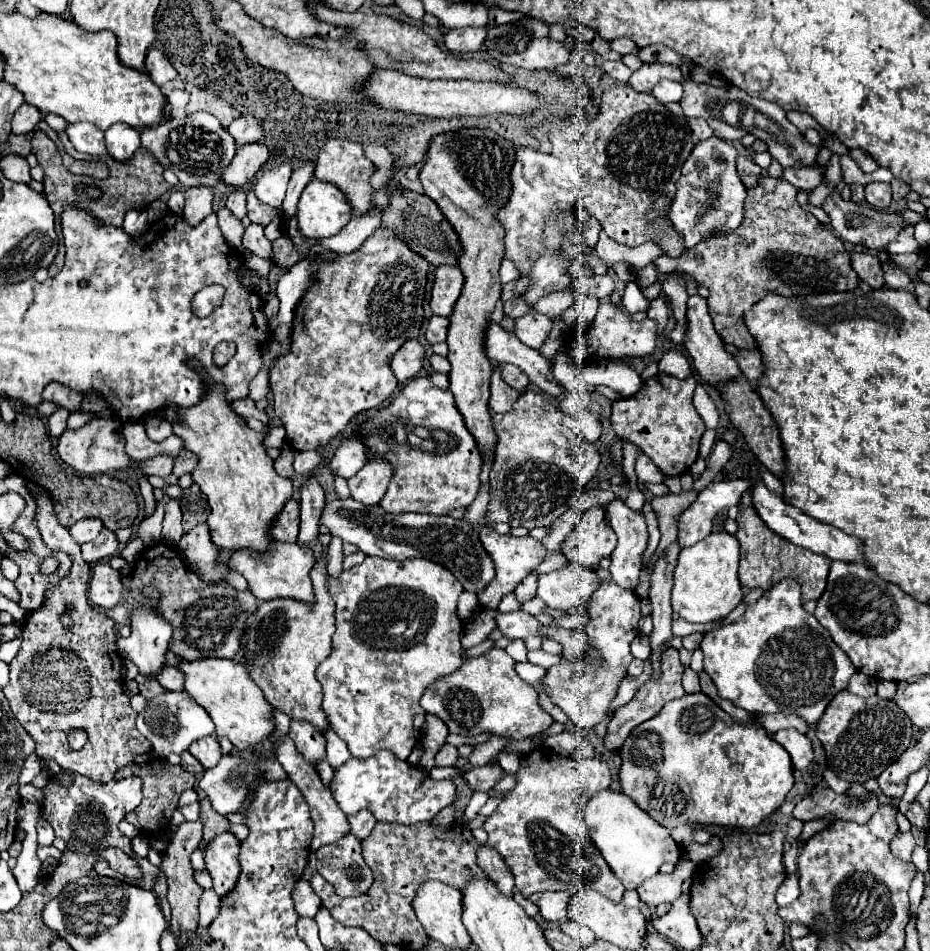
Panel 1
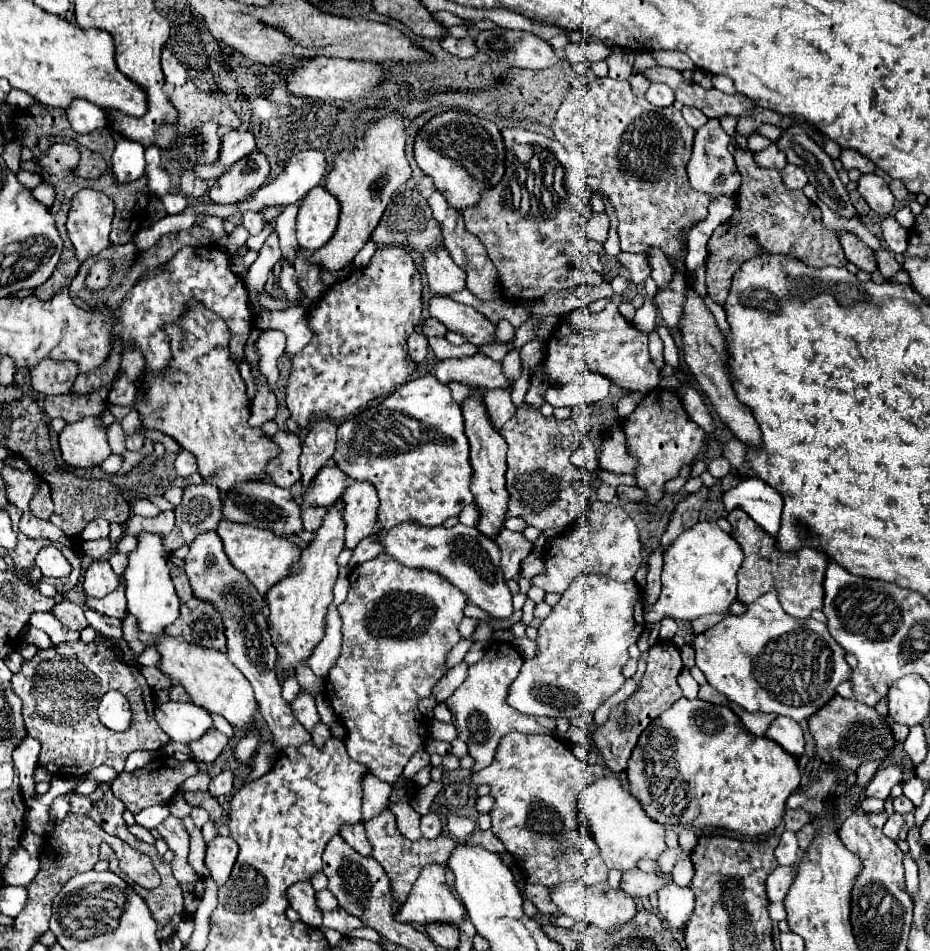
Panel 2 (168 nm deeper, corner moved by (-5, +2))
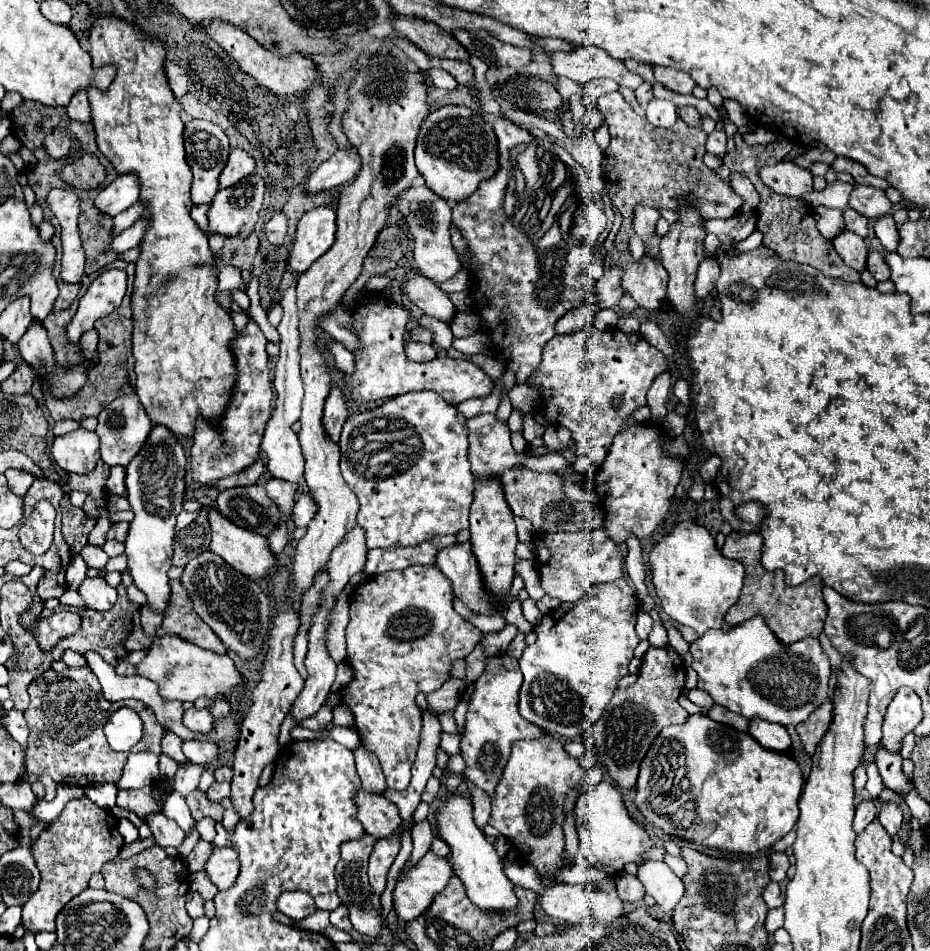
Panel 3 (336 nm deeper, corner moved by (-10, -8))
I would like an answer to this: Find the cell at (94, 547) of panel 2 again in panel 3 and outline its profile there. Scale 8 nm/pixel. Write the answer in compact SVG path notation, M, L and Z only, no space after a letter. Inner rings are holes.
M86 545L80 555L86 561L86 565L88 567L94 567L94 569L102 569L106 565L106 561L110 559L100 547L92 547L92 545Z

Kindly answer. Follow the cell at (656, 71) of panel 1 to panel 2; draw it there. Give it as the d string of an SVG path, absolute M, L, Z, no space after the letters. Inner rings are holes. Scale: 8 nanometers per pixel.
M633 75L633 77L629 79L629 83L631 83L633 93L635 93L635 95L639 95L639 97L643 97L643 95L645 95L645 91L649 89L649 85L651 85L651 81L649 81L649 79L645 79L643 75Z

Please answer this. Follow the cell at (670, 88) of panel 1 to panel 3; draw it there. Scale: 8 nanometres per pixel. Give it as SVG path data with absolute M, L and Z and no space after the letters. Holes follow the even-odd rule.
M652 99L646 107L646 117L656 127L672 127L678 119L678 111L676 111L676 105L672 101Z

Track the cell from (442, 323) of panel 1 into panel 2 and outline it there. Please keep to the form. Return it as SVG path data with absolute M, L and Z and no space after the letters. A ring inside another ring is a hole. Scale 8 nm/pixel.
M427 319L427 321L423 321L423 327L421 327L421 331L427 335L427 337L443 337L445 333L447 333L447 327L443 325L443 323L439 323L437 319Z

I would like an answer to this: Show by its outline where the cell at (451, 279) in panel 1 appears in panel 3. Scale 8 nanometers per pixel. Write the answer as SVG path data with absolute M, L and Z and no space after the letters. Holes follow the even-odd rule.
M426 185L410 187L408 191L404 191L404 195L398 197L396 203L398 203L400 213L408 221L408 231L414 237L414 261L420 273L428 277L430 281L434 281L436 285L450 281L462 269L458 255L450 243L450 233L448 233L448 227L452 223L450 205L442 197L436 197L436 193L428 191Z

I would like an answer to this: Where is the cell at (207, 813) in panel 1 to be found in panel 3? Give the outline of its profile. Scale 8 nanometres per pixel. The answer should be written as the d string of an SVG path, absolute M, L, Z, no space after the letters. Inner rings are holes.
M192 791L188 797L186 797L186 803L190 807L190 813L196 821L200 821L202 817L212 817L214 821L222 821L222 813L224 813L224 807L220 803L214 803L206 797L206 793L202 791Z

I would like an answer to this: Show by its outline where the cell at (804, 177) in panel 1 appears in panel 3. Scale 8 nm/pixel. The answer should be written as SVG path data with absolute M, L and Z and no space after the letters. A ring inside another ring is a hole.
M780 161L772 167L760 169L760 179L772 191L788 197L802 197L812 191L812 179L806 179L806 169L792 161Z

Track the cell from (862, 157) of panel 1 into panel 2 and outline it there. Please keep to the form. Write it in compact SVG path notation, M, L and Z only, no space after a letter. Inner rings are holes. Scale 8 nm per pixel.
M843 149L839 159L841 159L845 169L859 169L861 173L873 173L875 171L875 165L867 157L863 157L861 153L857 153L853 149Z

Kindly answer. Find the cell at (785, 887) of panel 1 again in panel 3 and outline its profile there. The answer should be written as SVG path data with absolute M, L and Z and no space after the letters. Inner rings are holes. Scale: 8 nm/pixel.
M772 881L770 885L766 885L766 889L764 889L762 897L764 897L764 901L766 901L766 905L768 905L770 909L774 909L774 907L782 907L782 901L784 901L784 895L782 895L782 889L780 889L780 883Z

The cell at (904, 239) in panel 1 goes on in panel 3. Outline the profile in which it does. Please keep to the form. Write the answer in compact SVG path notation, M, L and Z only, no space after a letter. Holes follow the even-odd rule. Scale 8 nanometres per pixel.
M888 213L884 219L880 217L880 219L874 223L874 233L876 233L876 237L880 239L880 243L884 245L886 251L896 253L900 235L898 235L898 227L896 227L896 223L894 223L894 219L892 219L890 213Z

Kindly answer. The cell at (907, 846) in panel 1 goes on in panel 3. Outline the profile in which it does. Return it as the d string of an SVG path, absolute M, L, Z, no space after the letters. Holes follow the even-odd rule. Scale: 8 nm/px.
M898 805L880 807L878 821L884 825L884 829L888 831L890 837L896 837L900 831L900 825L902 825L902 809Z

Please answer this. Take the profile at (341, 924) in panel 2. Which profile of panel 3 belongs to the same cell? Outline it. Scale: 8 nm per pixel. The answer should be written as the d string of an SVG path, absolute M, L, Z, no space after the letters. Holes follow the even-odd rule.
M344 905L336 907L336 909L330 913L330 925L334 925L336 929L342 929L342 931L346 931L346 933L352 931L352 925L350 925L350 921L348 921L348 911L344 909Z

